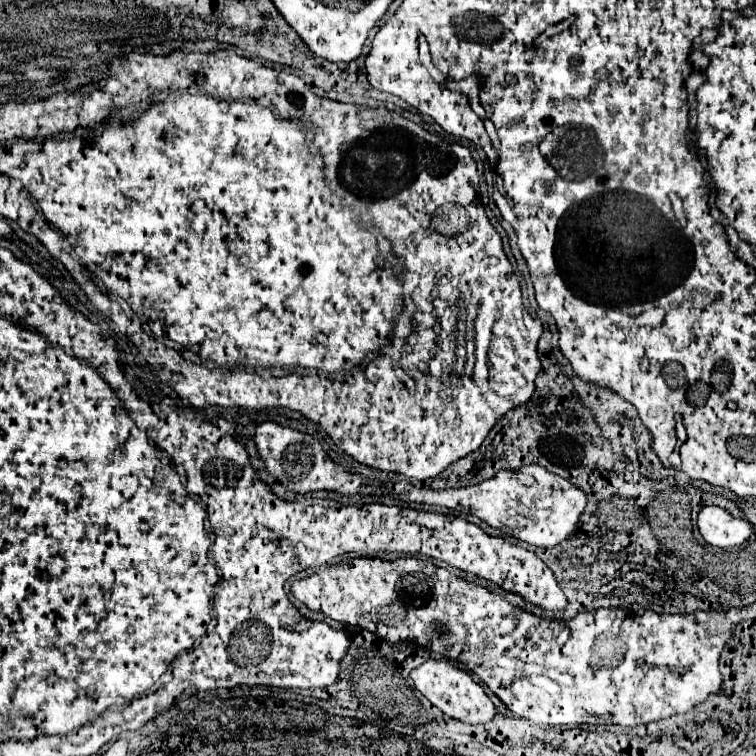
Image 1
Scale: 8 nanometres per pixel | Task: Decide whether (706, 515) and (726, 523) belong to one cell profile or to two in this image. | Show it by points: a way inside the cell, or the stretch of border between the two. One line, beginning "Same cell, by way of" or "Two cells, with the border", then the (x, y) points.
Same cell, by way of (716, 522)

